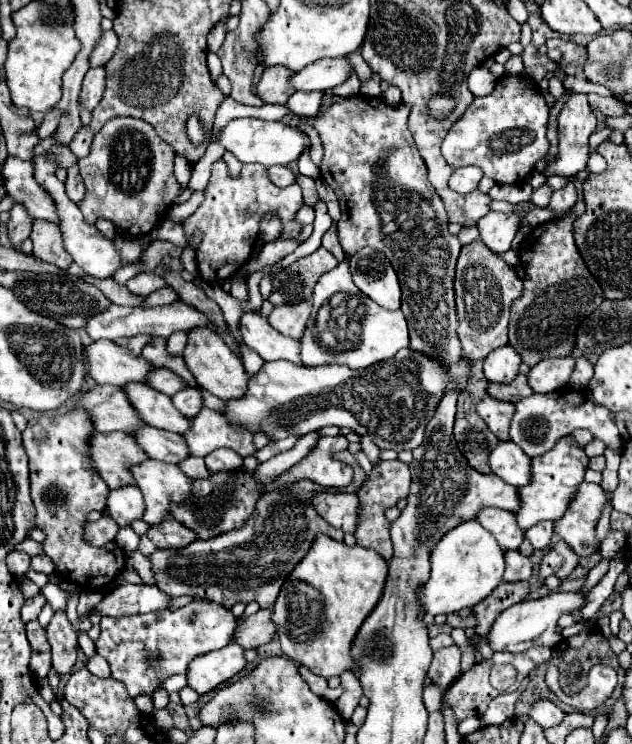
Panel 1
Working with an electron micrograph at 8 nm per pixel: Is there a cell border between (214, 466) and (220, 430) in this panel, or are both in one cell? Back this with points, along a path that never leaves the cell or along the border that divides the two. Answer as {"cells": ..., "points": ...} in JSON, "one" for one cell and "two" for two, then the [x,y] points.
{"cells":"two","points":[[205,458],[210,453],[212,453],[212,451],[221,448],[233,449],[236,453],[238,453],[238,455],[240,455],[240,457],[243,458]]}

